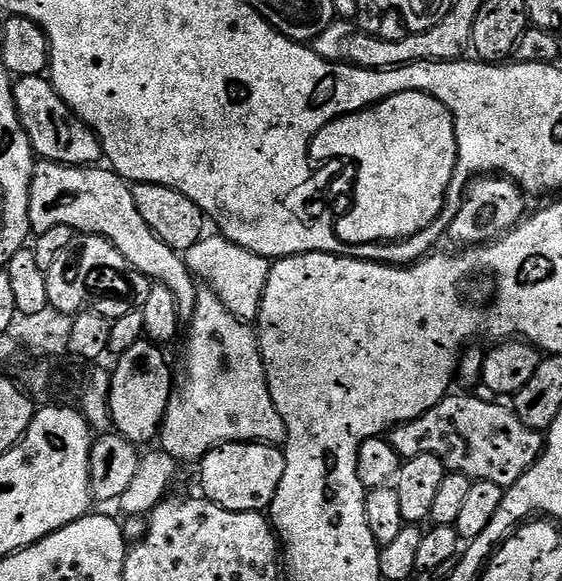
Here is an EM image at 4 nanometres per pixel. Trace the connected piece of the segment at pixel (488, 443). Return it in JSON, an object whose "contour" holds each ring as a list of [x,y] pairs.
{"contour":[[[448,395],[432,409],[425,411],[425,415],[390,430],[391,447],[393,451],[397,451],[400,459],[417,455],[437,455],[437,459],[441,459],[443,466],[452,473],[464,473],[466,477],[477,481],[510,487],[517,483],[517,479],[521,479],[521,475],[525,475],[525,471],[529,471],[529,467],[533,467],[535,460],[543,454],[545,437],[540,430],[525,427],[525,423],[521,423],[514,411],[503,406],[506,404],[491,401],[482,401],[479,397]]]}

